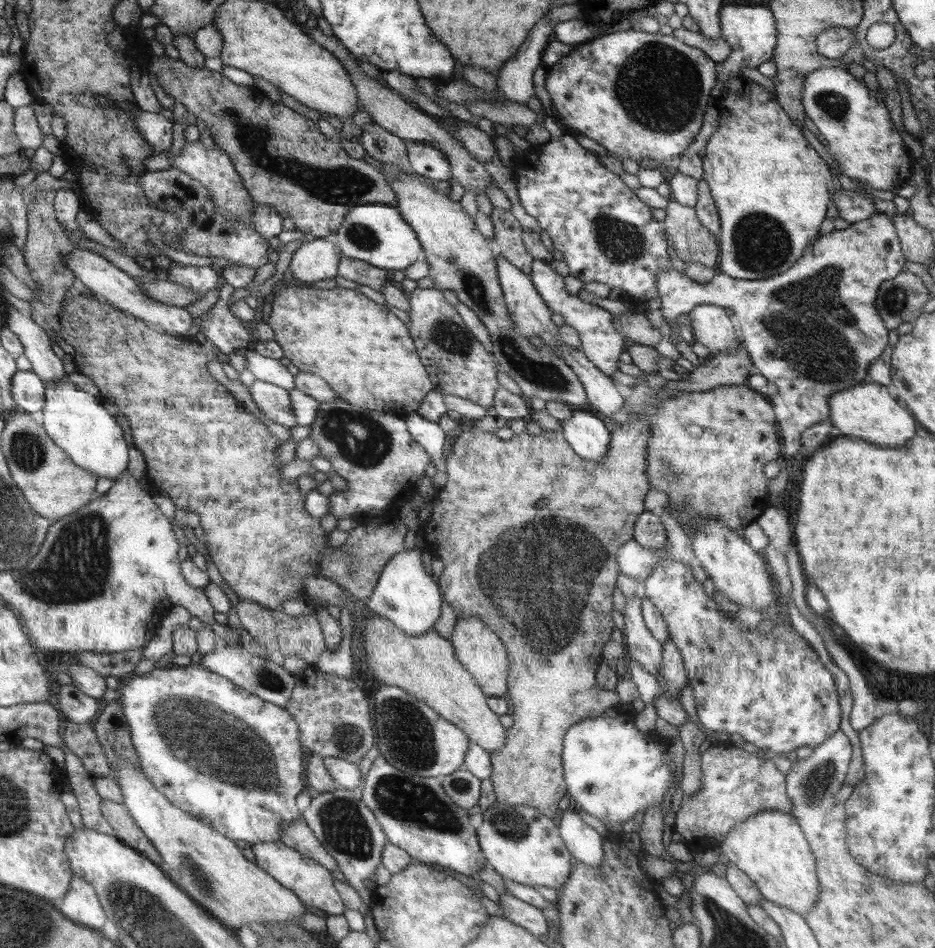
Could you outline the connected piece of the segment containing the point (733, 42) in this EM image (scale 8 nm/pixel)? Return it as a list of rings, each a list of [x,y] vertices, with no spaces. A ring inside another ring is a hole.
[[[766,4],[722,6],[719,12],[721,36],[731,46],[727,59],[722,62],[721,71],[717,73],[717,84],[714,85],[711,97],[718,99],[724,93],[725,80],[732,75],[742,75],[741,68],[757,68],[759,64],[773,60],[777,43],[777,28],[772,11]]]

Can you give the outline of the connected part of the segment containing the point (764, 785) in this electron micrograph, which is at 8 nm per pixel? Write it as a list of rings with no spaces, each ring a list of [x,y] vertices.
[[[714,746],[701,755],[701,789],[685,798],[676,810],[675,832],[679,832],[688,848],[710,849],[749,816],[760,811],[775,810],[791,815],[785,775],[772,759],[760,759],[742,747]]]

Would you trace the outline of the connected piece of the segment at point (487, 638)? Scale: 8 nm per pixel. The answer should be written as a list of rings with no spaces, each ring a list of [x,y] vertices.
[[[477,616],[458,617],[450,641],[459,661],[472,673],[488,697],[502,697],[506,694],[510,679],[510,654],[491,625]]]

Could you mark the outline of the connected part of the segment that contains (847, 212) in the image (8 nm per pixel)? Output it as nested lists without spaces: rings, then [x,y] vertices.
[[[845,189],[835,190],[831,196],[832,200],[838,209],[839,217],[850,224],[868,220],[879,212],[874,206],[872,198],[862,192]]]

